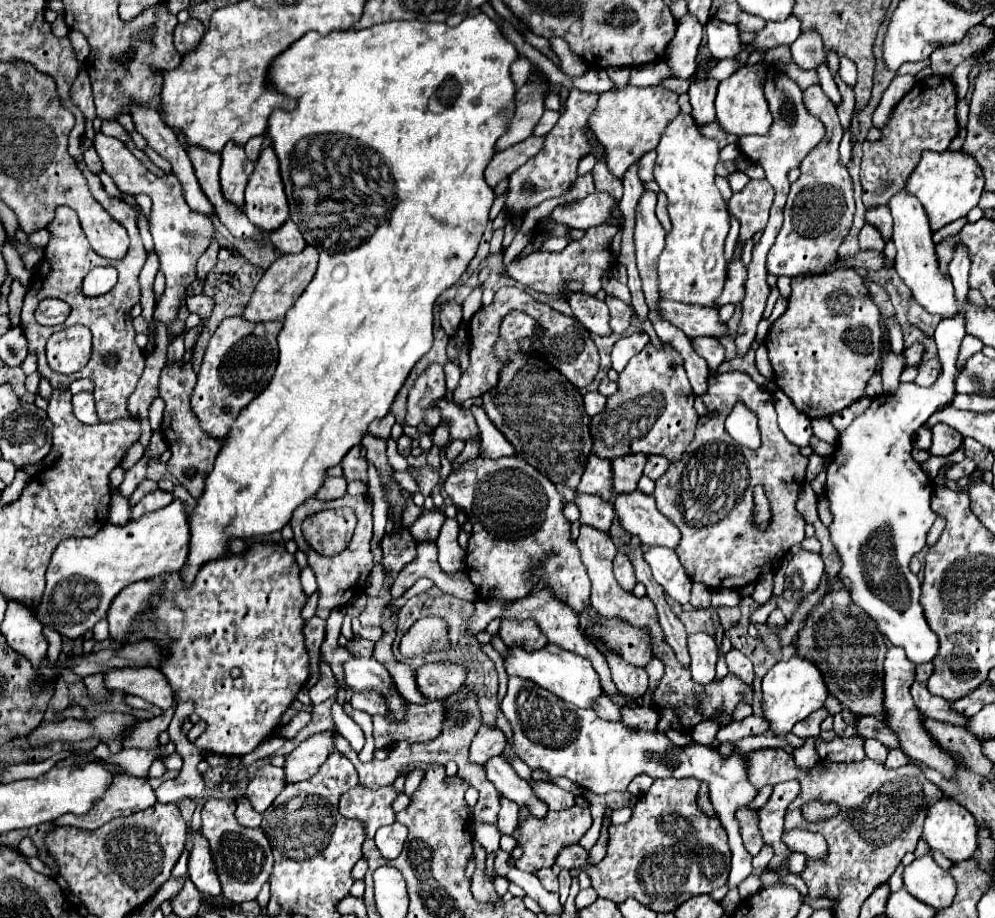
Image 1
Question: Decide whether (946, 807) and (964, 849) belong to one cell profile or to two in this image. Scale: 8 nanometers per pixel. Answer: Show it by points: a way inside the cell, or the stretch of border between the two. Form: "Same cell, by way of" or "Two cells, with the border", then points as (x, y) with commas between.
Same cell, by way of (962, 847)

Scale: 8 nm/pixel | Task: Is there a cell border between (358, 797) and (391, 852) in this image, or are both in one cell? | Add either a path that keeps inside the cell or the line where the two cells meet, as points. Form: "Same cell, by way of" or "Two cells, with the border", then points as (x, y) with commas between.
Two cells, with the border (373, 839), (378, 829), (381, 829), (383, 826), (388, 826), (389, 824), (393, 824), (393, 822), (396, 821)

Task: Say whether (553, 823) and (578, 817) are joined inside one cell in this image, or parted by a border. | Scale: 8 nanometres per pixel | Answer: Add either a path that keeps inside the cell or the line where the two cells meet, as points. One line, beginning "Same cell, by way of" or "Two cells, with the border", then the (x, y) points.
Same cell, by way of (570, 825)

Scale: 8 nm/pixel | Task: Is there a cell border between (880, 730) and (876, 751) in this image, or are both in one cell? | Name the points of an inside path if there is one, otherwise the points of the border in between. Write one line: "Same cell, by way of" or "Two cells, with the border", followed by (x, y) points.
Two cells, with the border (864, 739), (876, 738), (877, 740), (879, 740), (879, 742), (882, 742), (889, 749)

